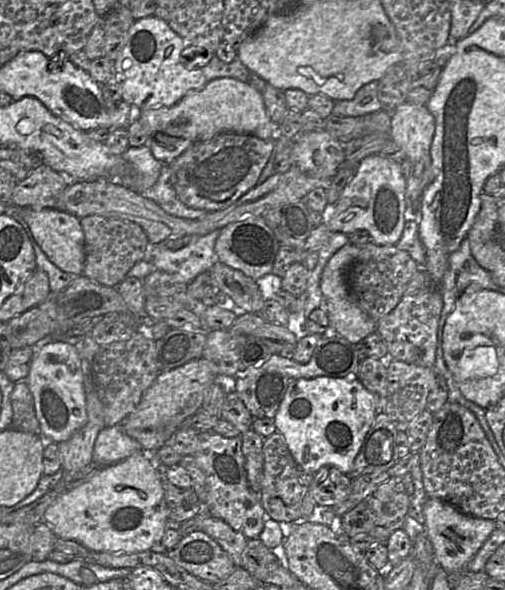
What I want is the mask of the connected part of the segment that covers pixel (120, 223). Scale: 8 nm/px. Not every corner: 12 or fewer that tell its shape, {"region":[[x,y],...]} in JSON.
{"region":[[89,215],[83,275],[116,287],[149,244],[129,220]]}

